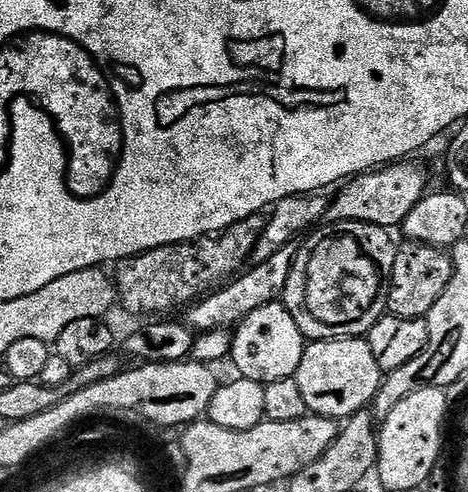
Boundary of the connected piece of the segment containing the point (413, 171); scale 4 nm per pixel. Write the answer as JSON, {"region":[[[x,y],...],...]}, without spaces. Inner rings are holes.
{"region":[[[413,161],[393,162],[367,174],[351,178],[333,201],[327,206],[327,222],[358,221],[367,225],[380,226],[385,229],[399,228],[416,203],[428,191],[426,173]]]}

